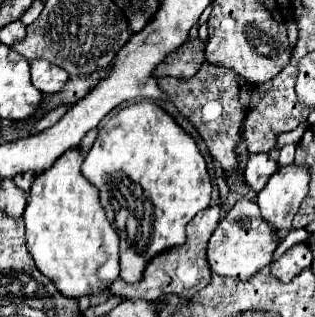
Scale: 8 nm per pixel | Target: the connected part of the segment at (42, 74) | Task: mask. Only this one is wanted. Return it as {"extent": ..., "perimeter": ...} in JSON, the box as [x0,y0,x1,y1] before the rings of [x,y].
{"extent":[31,59,69,93],"perimeter":[[[35,59],[31,63],[31,83],[41,91],[41,93],[55,93],[67,83],[69,75],[61,67],[55,67],[47,63],[45,59]]]}

